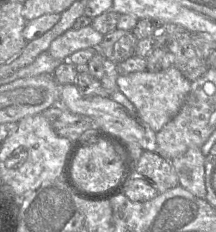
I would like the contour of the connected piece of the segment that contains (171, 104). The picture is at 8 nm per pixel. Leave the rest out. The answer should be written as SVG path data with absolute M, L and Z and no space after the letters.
M174 66L160 72L134 72L119 75L118 90L135 106L137 117L159 132L181 109L190 92L191 82Z

